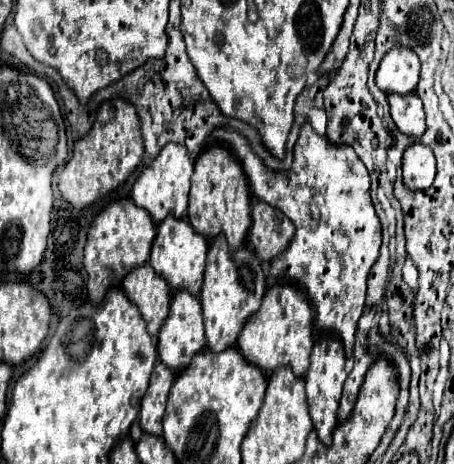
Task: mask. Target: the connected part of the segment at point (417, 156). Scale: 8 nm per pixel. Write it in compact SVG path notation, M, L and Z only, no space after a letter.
M415 143L403 155L403 185L411 191L425 191L435 179L435 159L429 147Z

